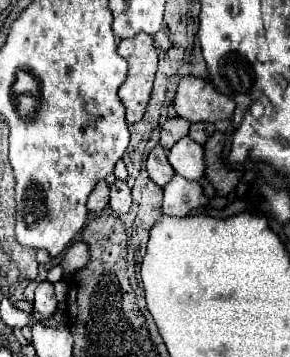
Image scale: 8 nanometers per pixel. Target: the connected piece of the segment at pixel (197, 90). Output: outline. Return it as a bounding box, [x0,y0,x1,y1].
[173,76,235,122]

